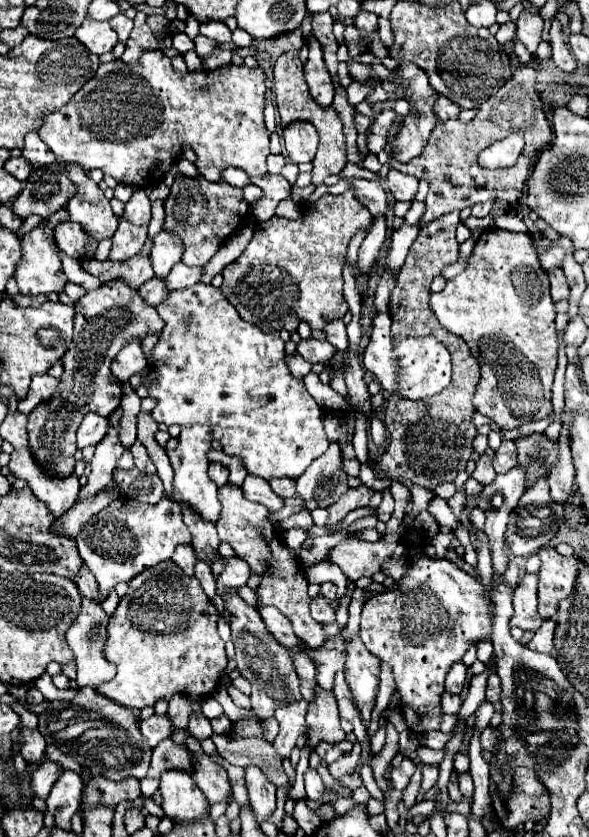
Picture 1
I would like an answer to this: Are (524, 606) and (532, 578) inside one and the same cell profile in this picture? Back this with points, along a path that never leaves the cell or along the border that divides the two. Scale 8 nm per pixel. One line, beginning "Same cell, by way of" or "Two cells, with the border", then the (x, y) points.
Same cell, by way of (530, 592)

